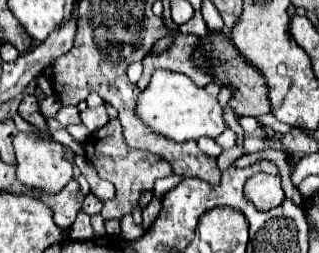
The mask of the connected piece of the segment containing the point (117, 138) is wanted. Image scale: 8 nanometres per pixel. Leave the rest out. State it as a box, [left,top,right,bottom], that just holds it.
[85,120,171,220]

